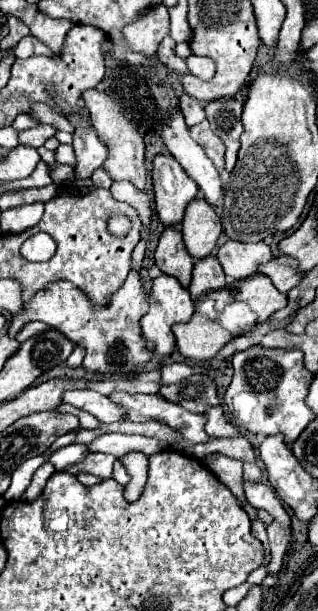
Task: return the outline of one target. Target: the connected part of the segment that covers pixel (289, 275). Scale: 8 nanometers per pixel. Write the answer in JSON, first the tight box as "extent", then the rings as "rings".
{"extent":[258,255,302,293],"rings":[[[284,255],[274,257],[266,263],[260,263],[258,273],[270,277],[280,293],[288,293],[302,279],[302,275],[296,275],[296,261]]]}

